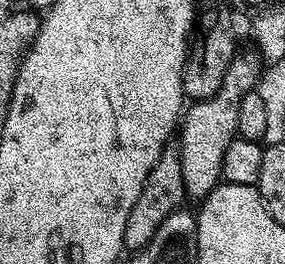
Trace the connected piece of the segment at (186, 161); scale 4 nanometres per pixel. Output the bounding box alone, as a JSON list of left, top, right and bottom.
[179,53,263,201]

